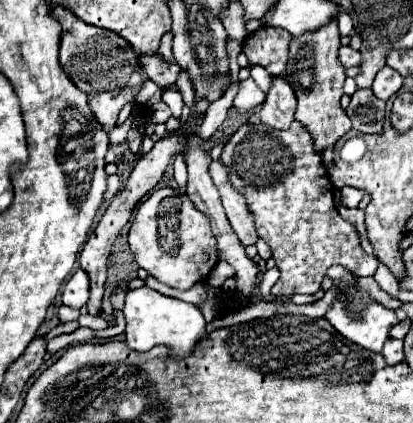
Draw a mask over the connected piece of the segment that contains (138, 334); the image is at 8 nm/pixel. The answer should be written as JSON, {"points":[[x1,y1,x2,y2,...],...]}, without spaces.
{"points":[[146,285,126,293,124,317,126,317,126,343,130,349,144,353,156,345,168,345,172,349,174,359,190,355,194,345,204,337,206,327,206,321,196,305,166,297,158,291,148,289]]}

